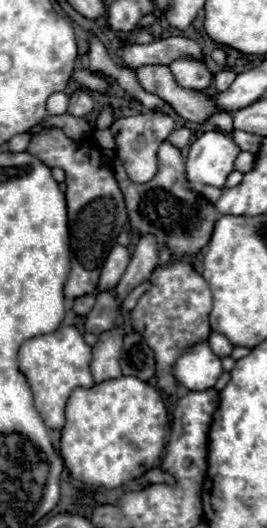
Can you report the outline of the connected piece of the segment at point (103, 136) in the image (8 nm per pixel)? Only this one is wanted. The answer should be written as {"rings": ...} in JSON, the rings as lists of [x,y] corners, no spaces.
{"rings":[[[103,129],[103,131],[95,131],[95,139],[103,149],[115,151],[115,137],[111,133],[111,129]]]}

